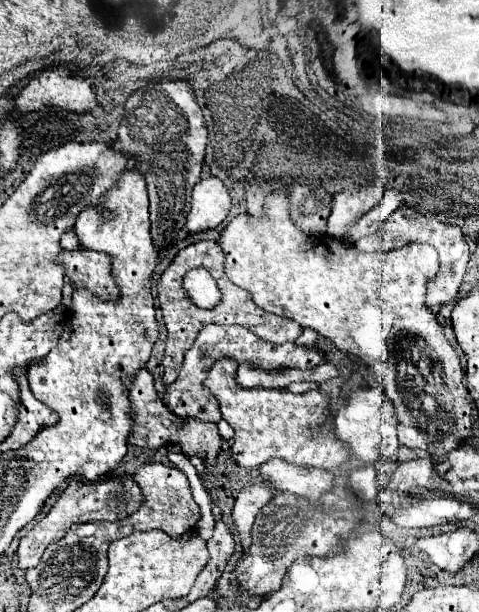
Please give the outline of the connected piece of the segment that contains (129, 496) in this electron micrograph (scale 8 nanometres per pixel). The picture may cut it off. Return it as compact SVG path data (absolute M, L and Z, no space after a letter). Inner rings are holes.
M118 475L118 477L108 477L108 479L100 479L100 481L86 481L86 479L72 479L70 485L62 491L62 495L58 497L58 501L52 505L52 509L48 511L48 515L38 521L26 535L24 539L20 539L18 545L18 559L20 559L20 567L22 569L30 569L36 567L40 563L42 551L62 539L64 531L70 529L76 523L90 523L90 521L120 521L126 519L126 515L130 517L140 501L140 489L136 485L136 481L132 479L132 475ZM114 499L118 499L118 509L122 511L114 511Z

